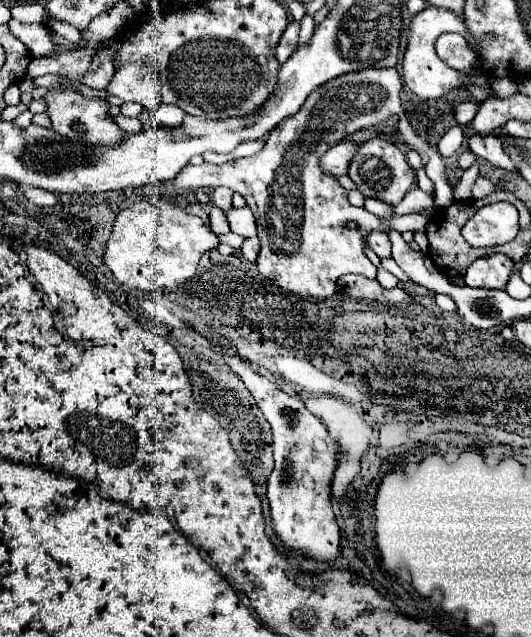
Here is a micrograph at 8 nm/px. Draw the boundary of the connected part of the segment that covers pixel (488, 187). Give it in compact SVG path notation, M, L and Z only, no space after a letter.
M477 177L475 183L473 183L473 187L471 187L473 199L483 199L483 197L491 195L493 191L497 191L497 187L487 177Z

